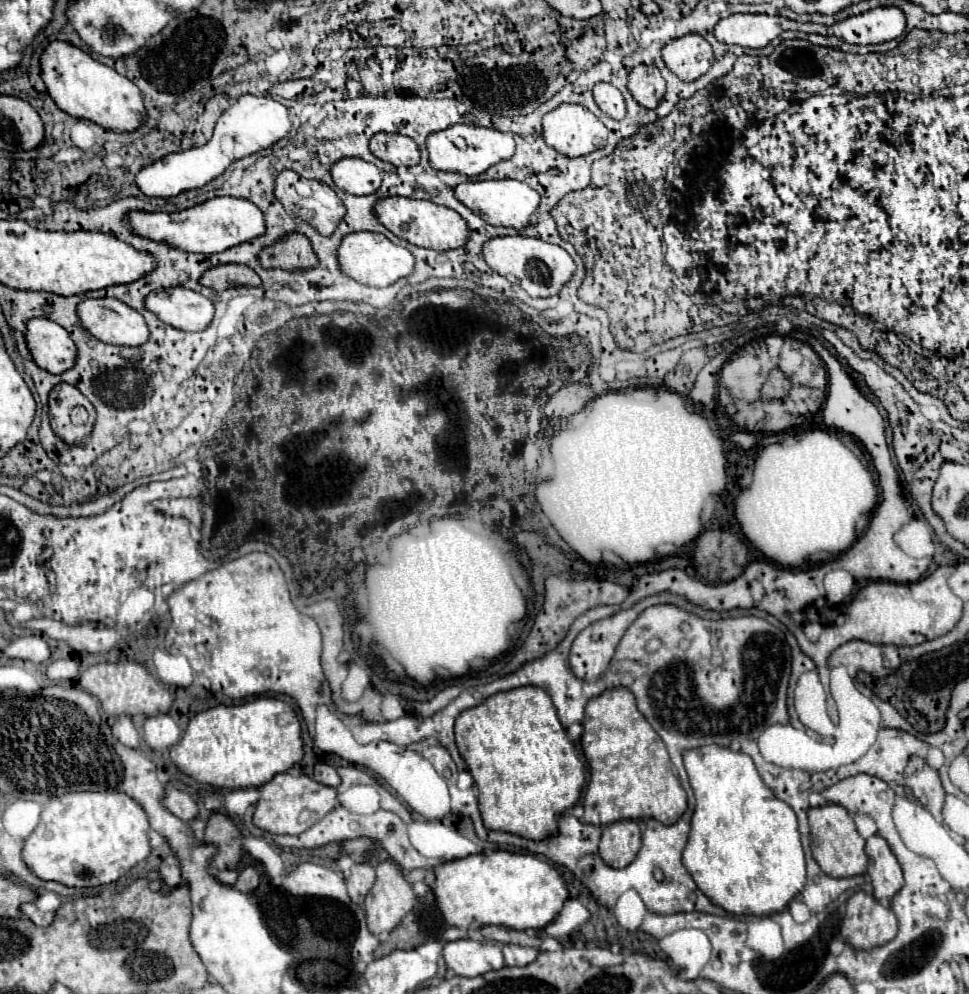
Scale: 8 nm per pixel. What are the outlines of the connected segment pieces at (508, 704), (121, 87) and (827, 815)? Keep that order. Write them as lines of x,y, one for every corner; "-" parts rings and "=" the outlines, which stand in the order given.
519,687
495,693
481,705
463,711
455,721
461,759
479,791
483,825
531,841
555,837
557,819
571,809
585,783
585,765
569,741
551,697
541,687
=
53,41
41,55
41,71
47,93
55,99
57,107
71,117
93,121
115,133
131,133
145,125
147,111
141,89
115,69
91,59
91,55
79,47
65,41
=
823,805
809,809
809,827
811,827
811,851
813,859
821,867
821,871
829,877
855,877
867,871
867,855
865,855
865,839
857,833
853,817
845,807
839,805

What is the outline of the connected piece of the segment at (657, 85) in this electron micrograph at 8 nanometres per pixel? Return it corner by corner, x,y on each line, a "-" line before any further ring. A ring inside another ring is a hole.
639,65
629,73
627,89
641,107
655,109
663,101
665,79
655,65

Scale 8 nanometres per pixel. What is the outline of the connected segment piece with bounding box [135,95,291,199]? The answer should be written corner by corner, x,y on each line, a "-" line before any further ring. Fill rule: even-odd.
243,95
237,99
235,105
231,105
219,117
215,125
215,133
209,143
205,143
203,147
187,149
155,161
153,165
141,169
135,181
147,197
163,197
163,199
177,197
183,191
191,191
207,185
209,181
219,177
233,161
273,147
289,131
291,131
291,119
285,105
281,105
269,95
261,95
261,97

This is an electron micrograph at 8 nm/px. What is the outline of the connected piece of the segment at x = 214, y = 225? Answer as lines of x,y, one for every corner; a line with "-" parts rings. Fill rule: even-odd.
215,197
201,205
195,205
177,213
145,213
135,211
129,217
131,227
135,227
137,235
159,239
171,243
171,247
193,251
193,253
221,253
229,247
241,245
265,233
265,219
261,209
239,197

